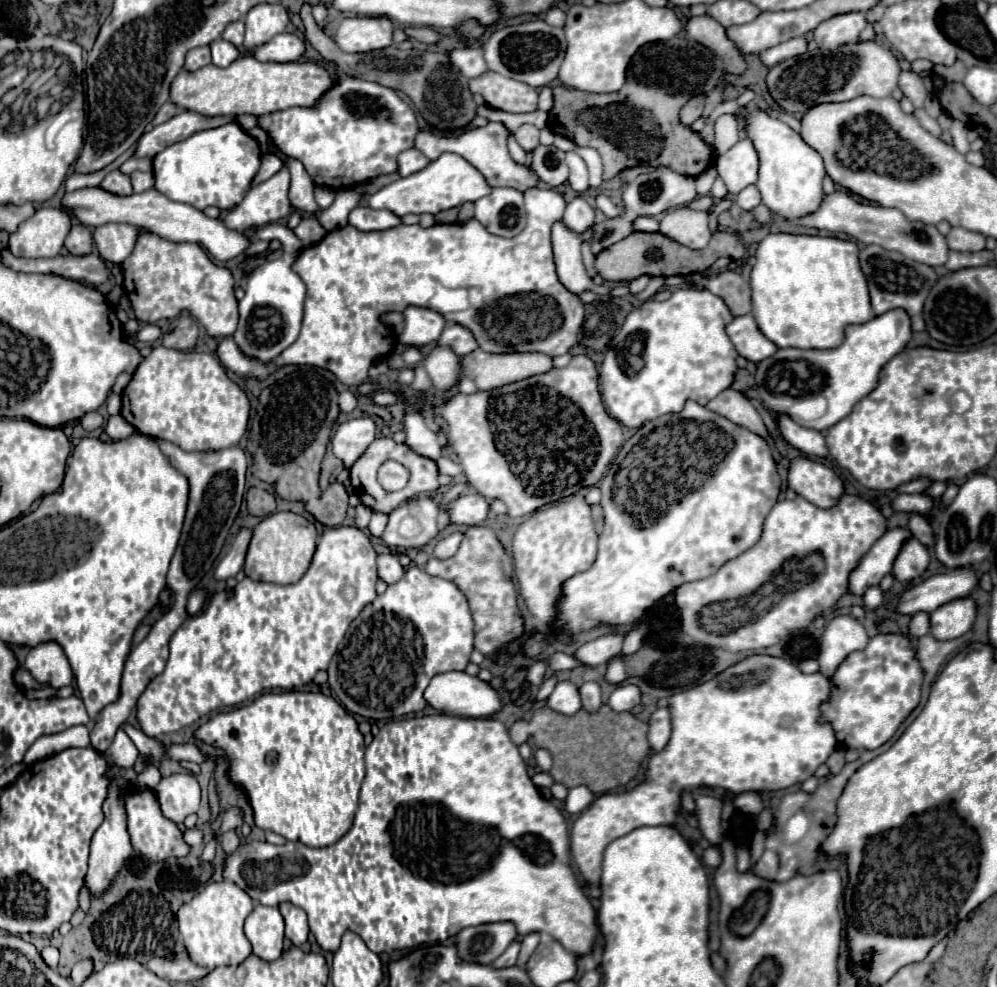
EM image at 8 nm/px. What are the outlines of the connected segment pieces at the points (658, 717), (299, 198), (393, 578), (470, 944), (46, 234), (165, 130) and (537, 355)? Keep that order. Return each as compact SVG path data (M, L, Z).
M657 708L649 718L649 744L655 752L661 752L671 738L671 714L669 708Z
M287 156L287 168L291 172L291 188L289 188L289 200L293 204L293 208L301 210L301 212L309 212L315 214L319 210L315 198L313 198L313 178L307 174L305 166L297 160Z
M379 554L377 566L379 566L379 578L387 584L395 584L405 574L405 568L399 564L397 556L393 554Z
M495 922L463 928L457 934L457 948L461 960L491 964L497 960L507 946L515 940L517 930L513 922Z
M41 208L9 236L9 250L25 258L55 258L71 226L71 214L65 208Z
M181 110L171 120L145 132L137 142L135 156L137 158L145 158L145 156L153 158L157 152L165 150L169 144L173 144L177 140L185 140L185 136L191 136L193 132L199 132L201 128L213 128L217 124L227 124L231 120L233 120L231 116L207 118L207 116L201 116L197 112L191 112L191 110Z
M477 348L469 356L461 358L461 374L471 378L479 390L499 388L535 374L549 372L551 368L553 360L541 352L491 354Z

